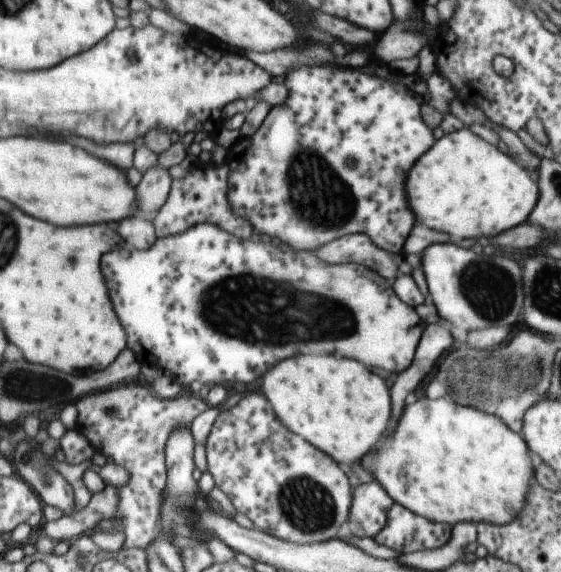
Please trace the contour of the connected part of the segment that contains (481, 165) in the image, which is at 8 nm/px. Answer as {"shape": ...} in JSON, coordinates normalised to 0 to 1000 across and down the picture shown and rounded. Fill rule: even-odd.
{"shape":[[[822,224],[788,236],[779,252],[772,252],[772,259],[765,259],[736,294],[729,294],[729,308],[722,308],[722,350],[729,350],[729,367],[738,379],[743,378],[747,392],[793,406],[804,416],[882,413],[900,399],[929,392],[954,360],[957,325],[936,299],[904,267],[857,245],[838,227]]]}

